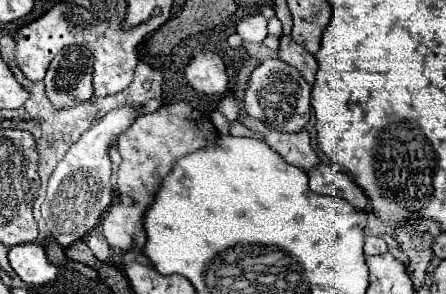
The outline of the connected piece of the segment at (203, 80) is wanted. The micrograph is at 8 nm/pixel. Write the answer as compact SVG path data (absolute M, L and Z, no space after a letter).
M201 50L185 70L187 82L201 94L221 94L227 92L229 78L225 62L219 54L211 50Z

